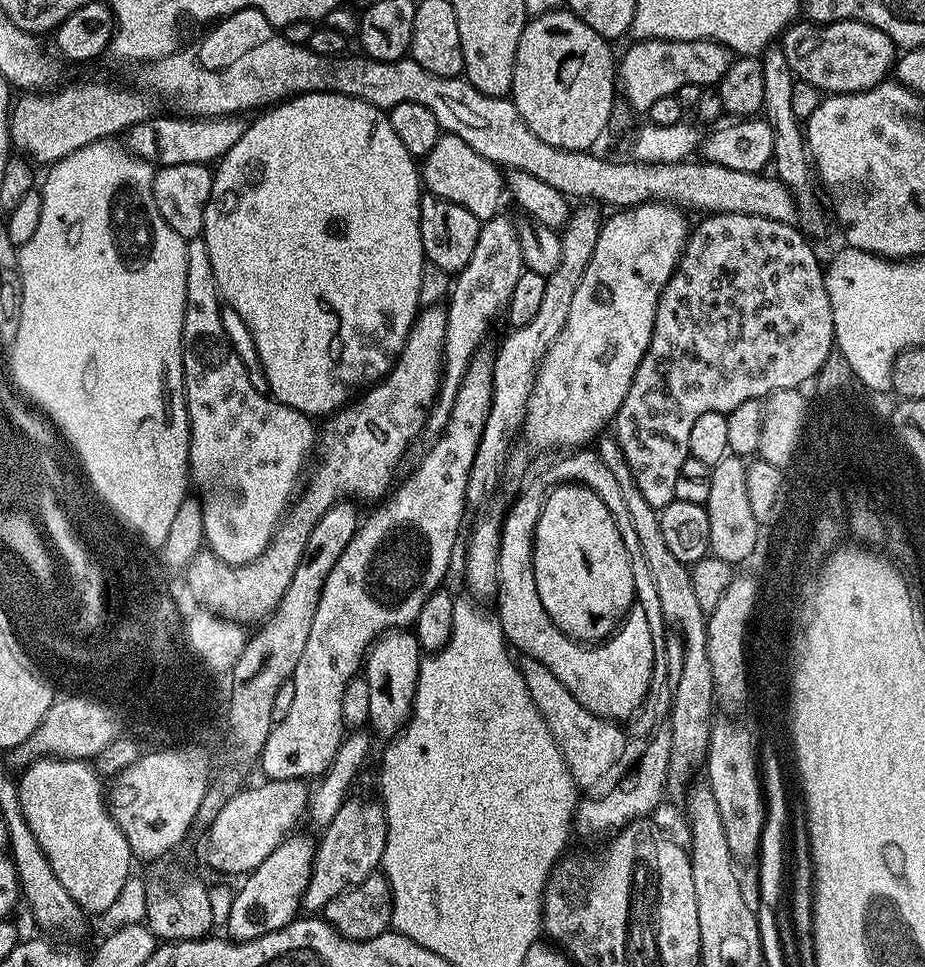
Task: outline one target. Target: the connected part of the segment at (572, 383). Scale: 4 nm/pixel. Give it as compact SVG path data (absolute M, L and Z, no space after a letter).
M669 202L636 204L611 214L609 220L607 217L601 223L594 254L586 266L586 274L582 274L582 282L578 282L574 302L570 302L570 318L566 318L566 326L554 338L550 350L546 350L536 372L524 415L522 440L540 452L547 448L575 450L591 445L607 429L604 427L615 421L638 370L638 362L642 362L650 346L658 298L666 282L670 282L688 240L690 223L684 217L685 209Z

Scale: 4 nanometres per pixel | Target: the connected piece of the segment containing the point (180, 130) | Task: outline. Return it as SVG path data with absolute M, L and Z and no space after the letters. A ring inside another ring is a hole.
M157 114L152 119L135 124L127 133L127 147L135 156L141 156L143 160L148 161L153 166L182 166L183 164L206 164L211 165L218 162L242 138L246 127L246 120L243 115L235 116L185 116L183 114L176 116L163 116Z

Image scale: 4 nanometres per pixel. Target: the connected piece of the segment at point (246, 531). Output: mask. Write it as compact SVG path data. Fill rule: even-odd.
M197 238L194 240L187 241L188 249L186 250L186 306L184 307L184 317L182 318L182 342L184 343L184 397L186 398L186 402L188 403L188 425L190 426L190 450L188 451L188 475L190 477L190 484L193 489L197 488L200 493L198 493L198 499L200 501L200 505L202 506L202 526L204 527L204 544L206 545L207 551L213 552L218 559L222 562L226 562L227 564L249 564L250 562L254 562L258 557L263 554L265 550L268 548L268 543L272 541L272 536L276 533L276 529L280 527L282 523L282 517L285 515L285 512L288 510L290 506L290 501L297 495L298 489L301 487L300 484L300 475L305 472L309 467L308 464L308 451L315 449L318 444L318 432L314 427L312 429L313 421L309 419L309 417L305 416L304 413L299 412L298 410L294 410L290 406L286 406L285 404L279 404L276 400L273 400L271 395L259 392L258 389L252 385L252 380L248 377L248 368L244 365L244 360L239 356L238 353L232 352L232 340L228 337L228 332L224 329L224 316L220 313L220 308L222 309L222 297L220 295L220 287L218 286L218 282L214 278L214 266L210 266L210 250L206 250L206 242L203 238Z

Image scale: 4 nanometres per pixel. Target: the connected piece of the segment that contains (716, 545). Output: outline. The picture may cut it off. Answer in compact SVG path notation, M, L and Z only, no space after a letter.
M726 455L712 465L710 498L706 505L710 518L710 552L731 566L738 566L752 556L760 536L761 521L754 518L746 495L746 464L739 456Z

